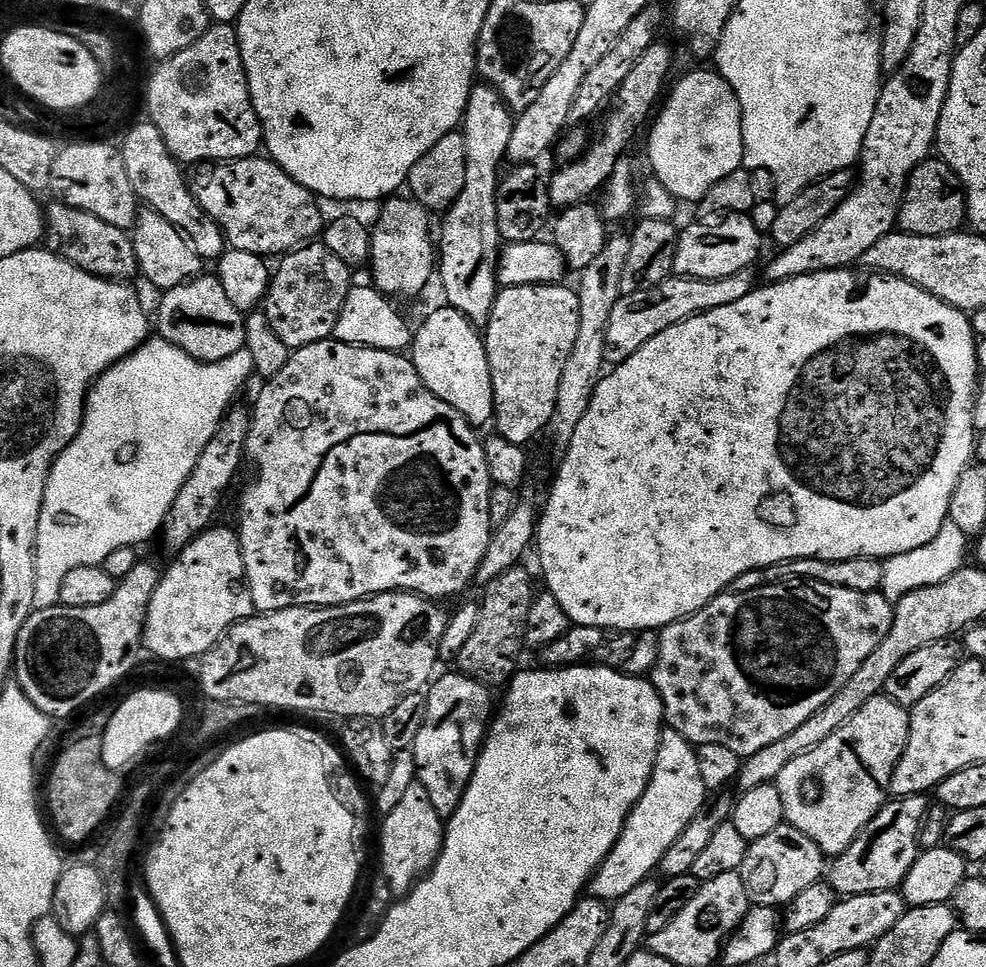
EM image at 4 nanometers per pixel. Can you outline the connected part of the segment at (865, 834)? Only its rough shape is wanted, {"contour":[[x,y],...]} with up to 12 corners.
{"contour":[[927,795],[889,799],[830,864],[837,897],[894,892]]}

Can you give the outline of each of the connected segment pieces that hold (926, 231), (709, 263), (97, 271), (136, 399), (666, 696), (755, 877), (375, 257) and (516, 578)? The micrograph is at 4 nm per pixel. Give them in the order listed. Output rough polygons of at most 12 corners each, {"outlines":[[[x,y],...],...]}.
{"outlines":[[[921,162],[908,176],[898,228],[945,236],[968,220],[950,165]],[[748,214],[695,222],[676,272],[721,280],[752,268],[760,232]],[[63,202],[46,208],[51,251],[104,280],[137,279],[125,229]],[[149,338],[46,482],[36,609],[163,529],[240,387]],[[802,580],[659,629],[664,723],[742,758],[794,734],[893,601]],[[787,822],[751,841],[749,901],[787,906],[821,883],[824,851]],[[389,199],[372,228],[370,269],[389,298],[434,280],[430,213]],[[517,566],[483,592],[454,664],[489,690],[521,667],[534,599]]]}

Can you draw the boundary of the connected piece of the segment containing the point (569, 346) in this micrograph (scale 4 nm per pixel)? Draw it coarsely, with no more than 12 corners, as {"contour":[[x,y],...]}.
{"contour":[[564,284],[500,288],[484,348],[494,428],[528,446],[577,339]]}

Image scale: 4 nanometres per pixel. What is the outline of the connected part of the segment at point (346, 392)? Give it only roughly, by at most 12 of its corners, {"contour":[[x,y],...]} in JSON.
{"contour":[[305,343],[251,405],[257,613],[444,602],[481,433],[407,355]]}

